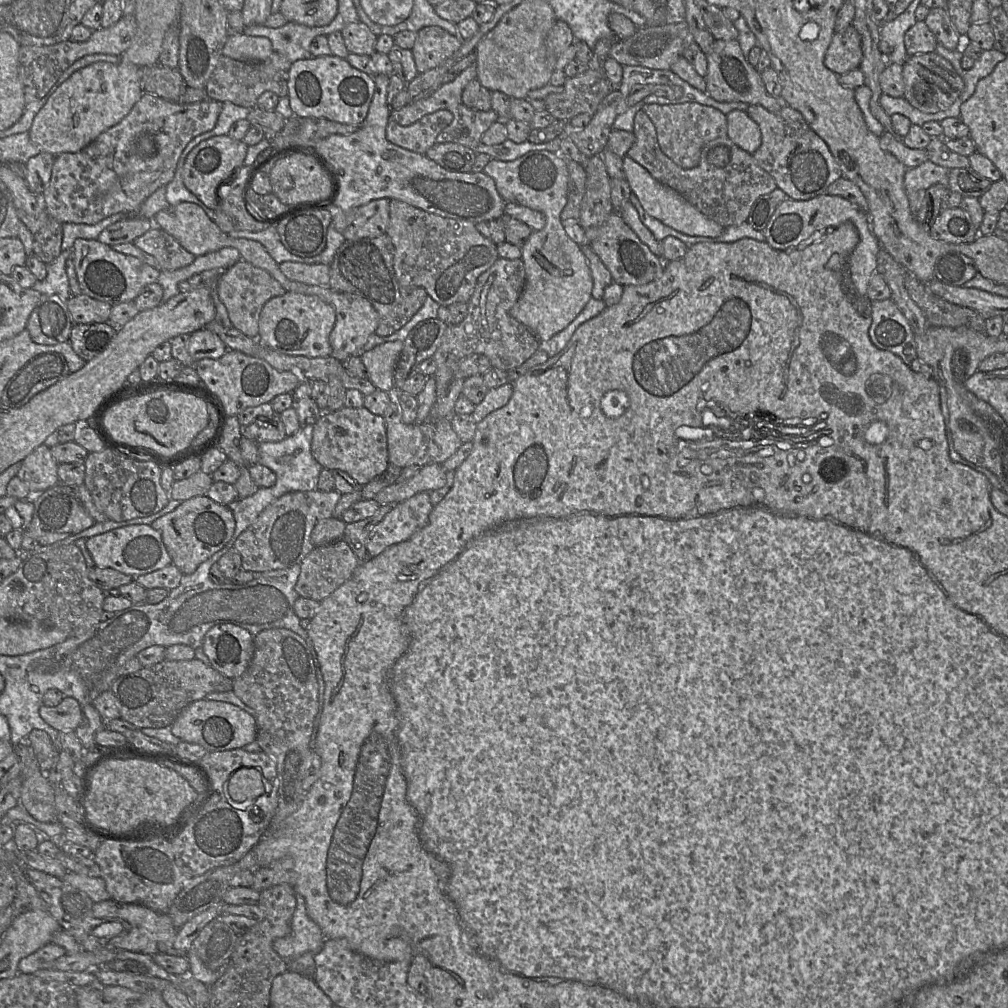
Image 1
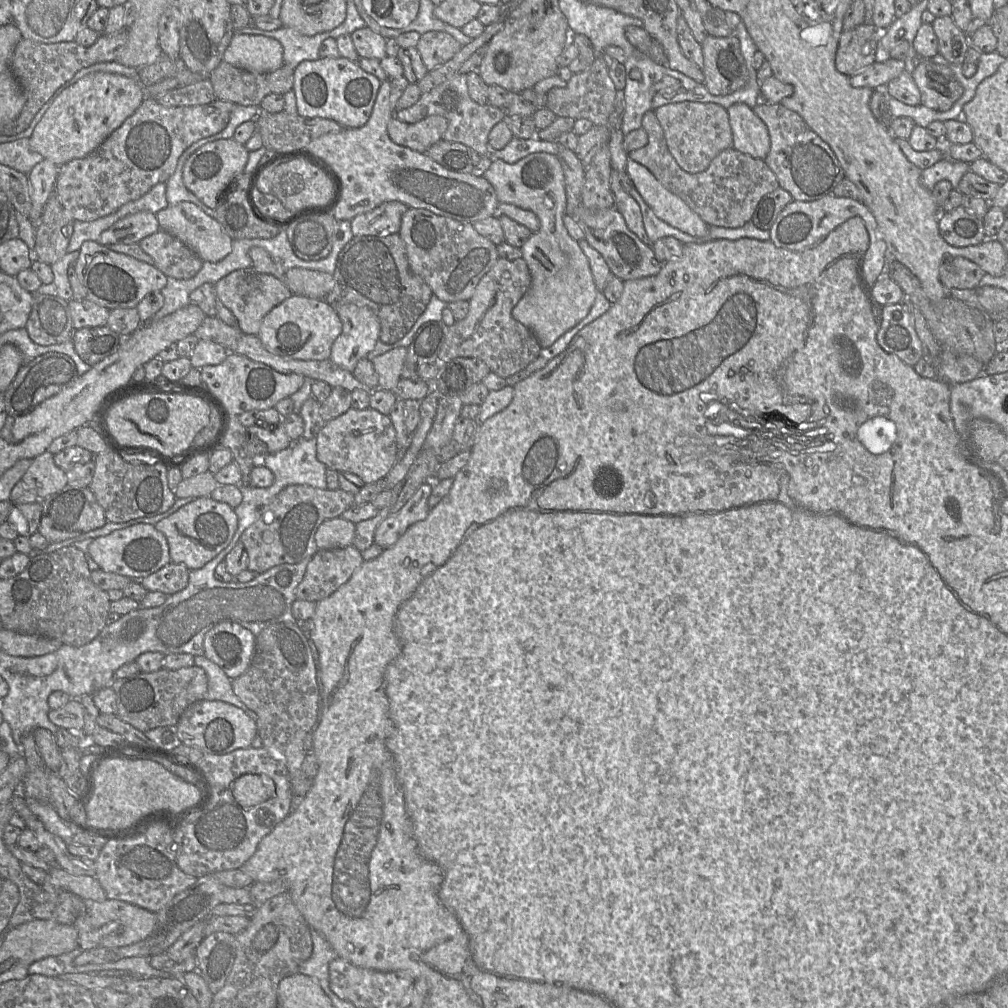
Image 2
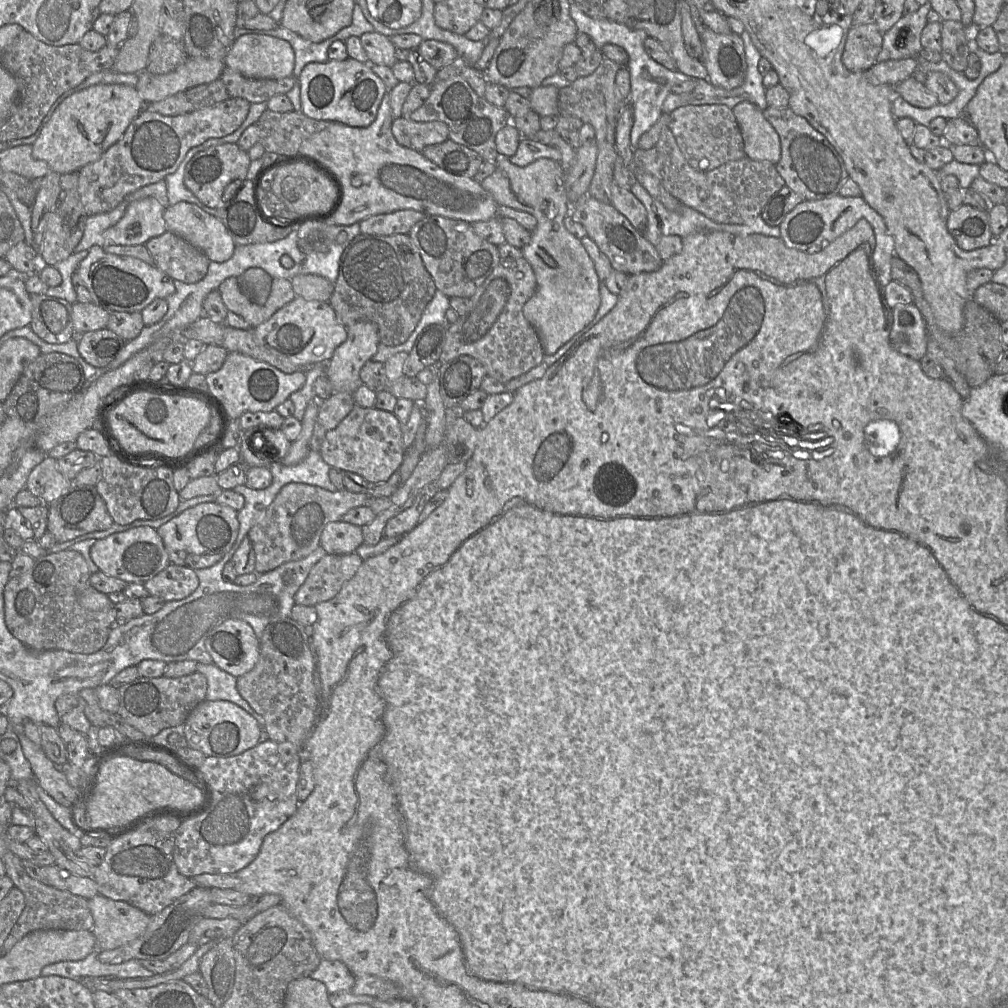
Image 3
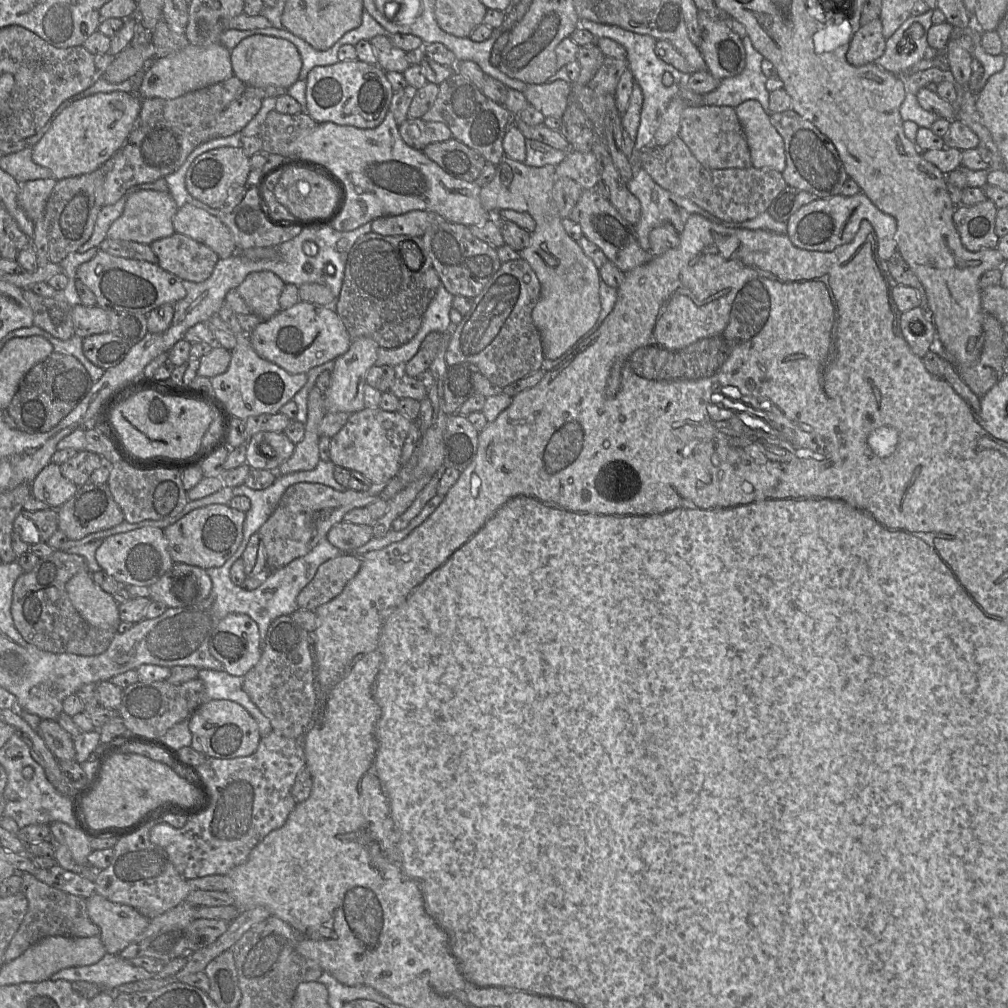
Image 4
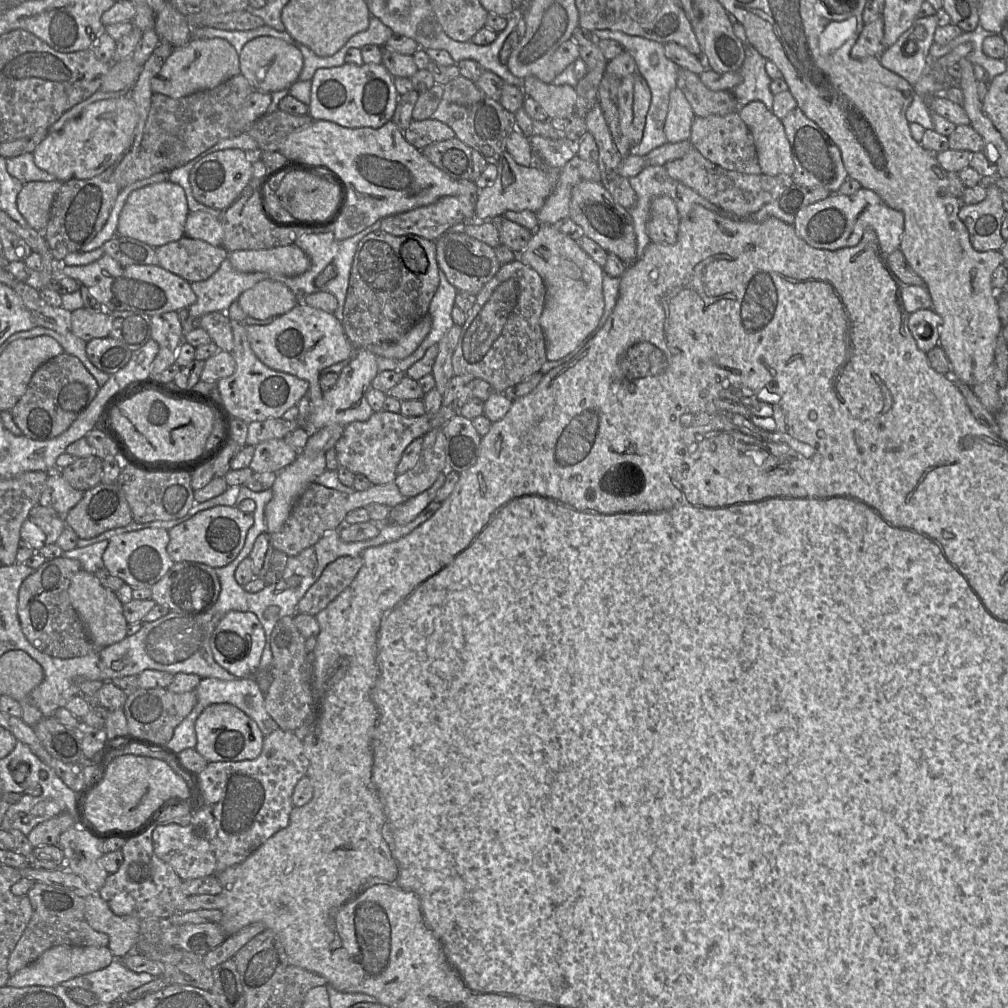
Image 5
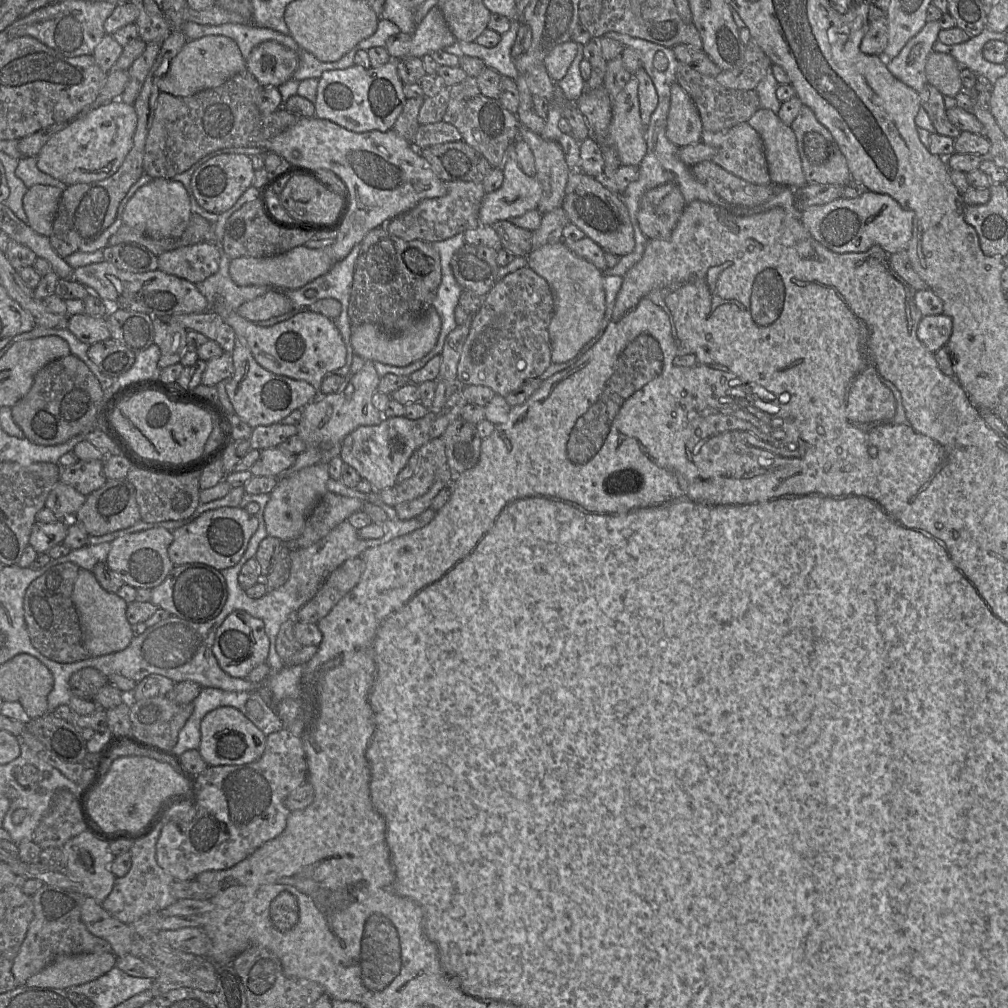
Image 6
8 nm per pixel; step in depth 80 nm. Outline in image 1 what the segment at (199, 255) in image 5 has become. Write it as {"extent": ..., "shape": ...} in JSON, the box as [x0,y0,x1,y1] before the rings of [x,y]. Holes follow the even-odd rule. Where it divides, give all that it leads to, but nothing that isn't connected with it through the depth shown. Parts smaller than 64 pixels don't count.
{"extent":[133,226,196,271],"shape":[[[157,226],[136,238],[133,244],[152,255],[157,260],[160,271],[184,268],[193,263],[196,258],[173,236]]]}

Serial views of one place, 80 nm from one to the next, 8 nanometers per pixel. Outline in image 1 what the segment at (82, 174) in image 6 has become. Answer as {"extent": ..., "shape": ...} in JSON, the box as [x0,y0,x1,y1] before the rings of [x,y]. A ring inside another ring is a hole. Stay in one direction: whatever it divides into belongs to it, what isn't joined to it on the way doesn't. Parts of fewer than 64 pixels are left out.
{"extent":[29,57,143,156],"shape":[[[123,57],[118,64],[105,61],[94,62],[75,71],[49,96],[33,120],[29,137],[39,151],[48,152],[54,156],[64,152],[78,152],[127,116],[143,93],[140,67]]]}

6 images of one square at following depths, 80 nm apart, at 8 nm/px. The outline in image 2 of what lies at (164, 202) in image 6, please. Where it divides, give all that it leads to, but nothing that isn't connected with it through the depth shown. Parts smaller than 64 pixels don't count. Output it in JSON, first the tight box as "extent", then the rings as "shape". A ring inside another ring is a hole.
{"extent":[99,211,160,246],"shape":[[[140,211],[130,214],[102,232],[99,243],[105,246],[111,244],[136,244],[142,239],[160,230],[156,214]]]}

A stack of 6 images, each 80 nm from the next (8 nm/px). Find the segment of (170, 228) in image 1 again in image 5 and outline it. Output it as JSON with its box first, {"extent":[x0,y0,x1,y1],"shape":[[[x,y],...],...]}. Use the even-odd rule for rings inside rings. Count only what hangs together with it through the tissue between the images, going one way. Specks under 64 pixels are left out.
{"extent":[184,211,224,246],"shape":[[[190,211],[184,228],[185,236],[203,240],[213,246],[223,246],[224,230],[216,217],[203,211]]]}

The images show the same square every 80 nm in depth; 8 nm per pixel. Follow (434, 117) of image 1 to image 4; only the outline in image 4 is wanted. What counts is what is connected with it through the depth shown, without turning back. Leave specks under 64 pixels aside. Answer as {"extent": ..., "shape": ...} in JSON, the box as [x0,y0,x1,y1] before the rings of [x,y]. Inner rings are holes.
{"extent":[398,118,452,151],"shape":[[[408,118],[398,126],[398,130],[408,146],[421,151],[431,143],[452,138],[450,129],[444,123],[425,121],[420,118]]]}

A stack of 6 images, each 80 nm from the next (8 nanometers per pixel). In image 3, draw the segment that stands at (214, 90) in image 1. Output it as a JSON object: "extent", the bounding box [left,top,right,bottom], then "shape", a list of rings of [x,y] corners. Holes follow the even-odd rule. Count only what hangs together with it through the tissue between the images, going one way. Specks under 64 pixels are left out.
{"extent":[220,67,297,103],"shape":[[[225,67],[220,78],[230,98],[244,98],[250,103],[267,102],[271,97],[287,94],[297,83],[294,76],[282,79],[251,79]]]}

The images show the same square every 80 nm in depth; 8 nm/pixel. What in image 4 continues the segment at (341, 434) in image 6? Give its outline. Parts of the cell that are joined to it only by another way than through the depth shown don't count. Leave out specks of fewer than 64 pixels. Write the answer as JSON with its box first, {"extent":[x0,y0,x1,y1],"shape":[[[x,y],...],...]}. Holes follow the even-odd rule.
{"extent":[322,337,379,414],"shape":[[[358,337],[351,341],[346,353],[337,357],[331,371],[331,383],[322,395],[325,412],[347,412],[349,414],[365,408],[364,387],[367,384],[367,371],[376,363],[379,345],[367,337]]]}

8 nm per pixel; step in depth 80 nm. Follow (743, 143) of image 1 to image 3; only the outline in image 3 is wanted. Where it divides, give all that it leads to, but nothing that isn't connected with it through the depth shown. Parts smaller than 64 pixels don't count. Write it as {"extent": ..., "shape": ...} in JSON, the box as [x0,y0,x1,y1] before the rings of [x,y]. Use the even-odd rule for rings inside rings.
{"extent":[732,101,781,164],"shape":[[[747,101],[732,108],[744,142],[746,156],[777,164],[781,158],[781,143],[776,130],[755,104]]]}

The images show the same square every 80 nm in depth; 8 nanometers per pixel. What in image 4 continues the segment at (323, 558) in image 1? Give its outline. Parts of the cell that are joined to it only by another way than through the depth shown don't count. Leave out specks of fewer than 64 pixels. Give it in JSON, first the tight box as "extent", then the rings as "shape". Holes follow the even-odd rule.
{"extent":[297,554,361,611],"shape":[[[343,554],[325,561],[297,596],[298,608],[315,611],[338,596],[358,573],[361,563],[361,557],[354,554]]]}

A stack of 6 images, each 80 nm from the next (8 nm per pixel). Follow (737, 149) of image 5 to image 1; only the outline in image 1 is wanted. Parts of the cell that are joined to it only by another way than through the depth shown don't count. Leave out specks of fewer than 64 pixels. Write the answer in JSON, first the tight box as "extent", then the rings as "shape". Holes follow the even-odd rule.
{"extent":[641,102,728,169],"shape":[[[698,102],[667,105],[644,103],[641,110],[655,125],[662,152],[684,169],[691,169],[698,165],[701,149],[706,143],[718,137],[728,136],[726,115],[716,108]]]}

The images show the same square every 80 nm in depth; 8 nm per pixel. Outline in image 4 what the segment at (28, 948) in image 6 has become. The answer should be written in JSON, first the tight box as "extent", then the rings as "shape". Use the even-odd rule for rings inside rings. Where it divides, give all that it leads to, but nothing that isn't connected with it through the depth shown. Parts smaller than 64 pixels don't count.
{"extent":[4,872,100,963],"shape":[[[27,872],[17,873],[20,874],[22,879],[20,891],[27,898],[28,909],[4,954],[4,963],[18,958],[30,946],[46,937],[99,937],[100,929],[91,921],[87,913],[87,899],[51,887]]]}

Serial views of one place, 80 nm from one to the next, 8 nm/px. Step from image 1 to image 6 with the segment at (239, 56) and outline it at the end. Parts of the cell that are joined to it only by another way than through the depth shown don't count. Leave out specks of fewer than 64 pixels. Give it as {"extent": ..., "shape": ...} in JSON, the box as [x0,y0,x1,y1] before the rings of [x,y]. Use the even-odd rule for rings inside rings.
{"extent":[245,42,299,87],"shape":[[[275,42],[255,46],[245,60],[249,71],[263,87],[279,87],[292,79],[299,65],[298,54]]]}

